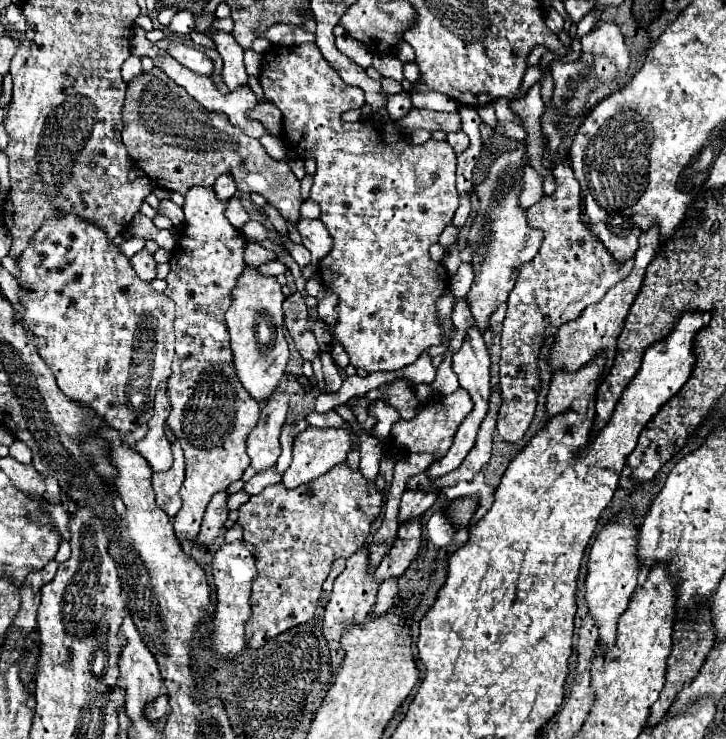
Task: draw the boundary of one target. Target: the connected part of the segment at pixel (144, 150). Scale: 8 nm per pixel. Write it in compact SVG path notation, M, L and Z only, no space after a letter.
M153 67L151 71L141 73L133 81L129 81L121 115L125 125L123 145L127 147L127 153L135 161L135 165L141 171L145 171L145 175L153 181L153 185L185 195L187 189L195 185L207 185L207 187L213 185L221 173L229 171L237 179L237 183L241 183L241 187L249 185L249 193L257 191L259 195L263 195L283 215L287 223L297 225L297 221L301 219L299 211L303 205L301 187L299 179L293 175L287 161L271 159L257 139L251 139L243 131L235 129L223 113L203 109L203 105L199 105L191 95L187 95L187 91L175 81L171 81L171 77L167 77L161 69Z

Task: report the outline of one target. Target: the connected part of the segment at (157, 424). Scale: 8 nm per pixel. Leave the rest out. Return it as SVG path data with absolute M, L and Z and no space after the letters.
M163 385L163 389L159 389L159 393L155 397L155 411L149 421L149 431L147 431L145 439L141 439L135 445L135 451L147 459L147 463L153 471L167 471L167 469L171 469L171 463L173 463L171 443L163 431L163 425L167 419L167 407L169 407L169 401L165 395L165 385Z

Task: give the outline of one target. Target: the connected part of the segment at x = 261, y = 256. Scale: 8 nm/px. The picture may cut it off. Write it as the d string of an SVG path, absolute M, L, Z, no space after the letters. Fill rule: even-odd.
M255 243L247 244L244 251L244 260L248 266L258 267L265 261L278 258L274 252L264 252L264 248Z

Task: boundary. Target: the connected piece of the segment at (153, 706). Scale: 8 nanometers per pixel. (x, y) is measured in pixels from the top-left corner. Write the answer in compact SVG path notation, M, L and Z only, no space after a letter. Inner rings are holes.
M166 696L157 697L155 703L147 703L145 709L147 709L147 713L145 713L147 719L151 719L151 721L161 719L161 717L165 717L170 711L168 698Z

